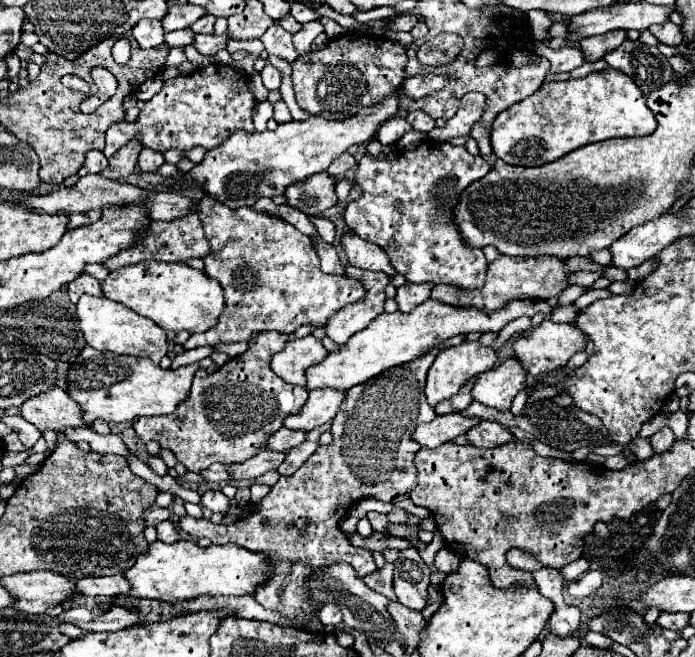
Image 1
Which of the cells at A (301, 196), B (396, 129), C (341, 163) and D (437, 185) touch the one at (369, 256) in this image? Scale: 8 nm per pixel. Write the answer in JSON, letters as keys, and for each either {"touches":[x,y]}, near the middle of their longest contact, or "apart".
{"A":"apart","B":"apart","C":"apart","D":{"touches":[379,246]}}

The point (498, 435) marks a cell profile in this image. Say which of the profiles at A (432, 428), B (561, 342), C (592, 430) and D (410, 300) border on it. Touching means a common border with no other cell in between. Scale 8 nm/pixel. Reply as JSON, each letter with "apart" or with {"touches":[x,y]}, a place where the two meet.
{"A":{"touches":[473,426]},"B":"apart","C":{"touches":[502,425]},"D":"apart"}

